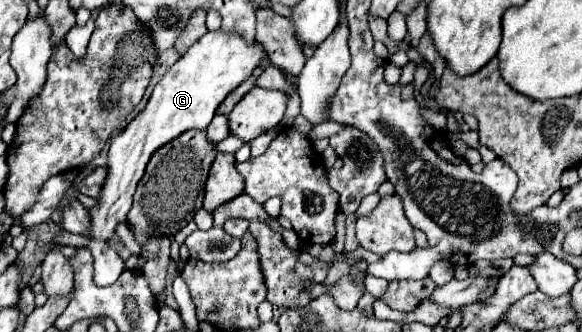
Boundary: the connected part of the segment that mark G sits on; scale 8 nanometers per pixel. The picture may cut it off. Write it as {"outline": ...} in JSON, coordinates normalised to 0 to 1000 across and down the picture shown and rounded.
{"outline":[[[376,90],[356,96],[349,114],[342,114],[284,217],[284,229],[263,265],[253,319],[218,373],[211,398],[191,416],[184,458],[184,542],[177,548],[177,566],[170,578],[170,614],[153,633],[153,717],[187,729],[198,711],[201,675],[215,669],[218,657],[235,548],[246,536],[249,500],[263,458],[321,392],[352,392],[387,289],[421,235],[428,235],[431,217],[445,199],[448,175],[455,169],[452,139],[424,139],[424,127],[407,108],[411,102],[387,102],[383,90]]]}

